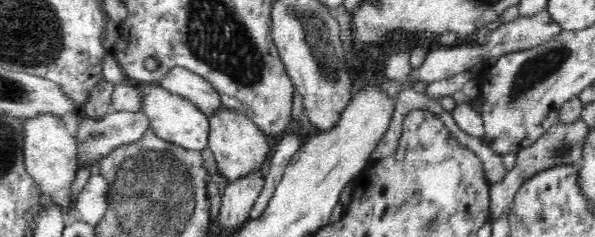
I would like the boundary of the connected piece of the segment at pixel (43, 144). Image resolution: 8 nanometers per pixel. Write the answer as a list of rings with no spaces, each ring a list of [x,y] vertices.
[[[50,114],[26,118],[23,149],[26,171],[39,186],[39,191],[49,202],[58,205],[62,213],[70,213],[68,195],[79,167],[79,160],[77,139],[68,133],[64,119]]]

